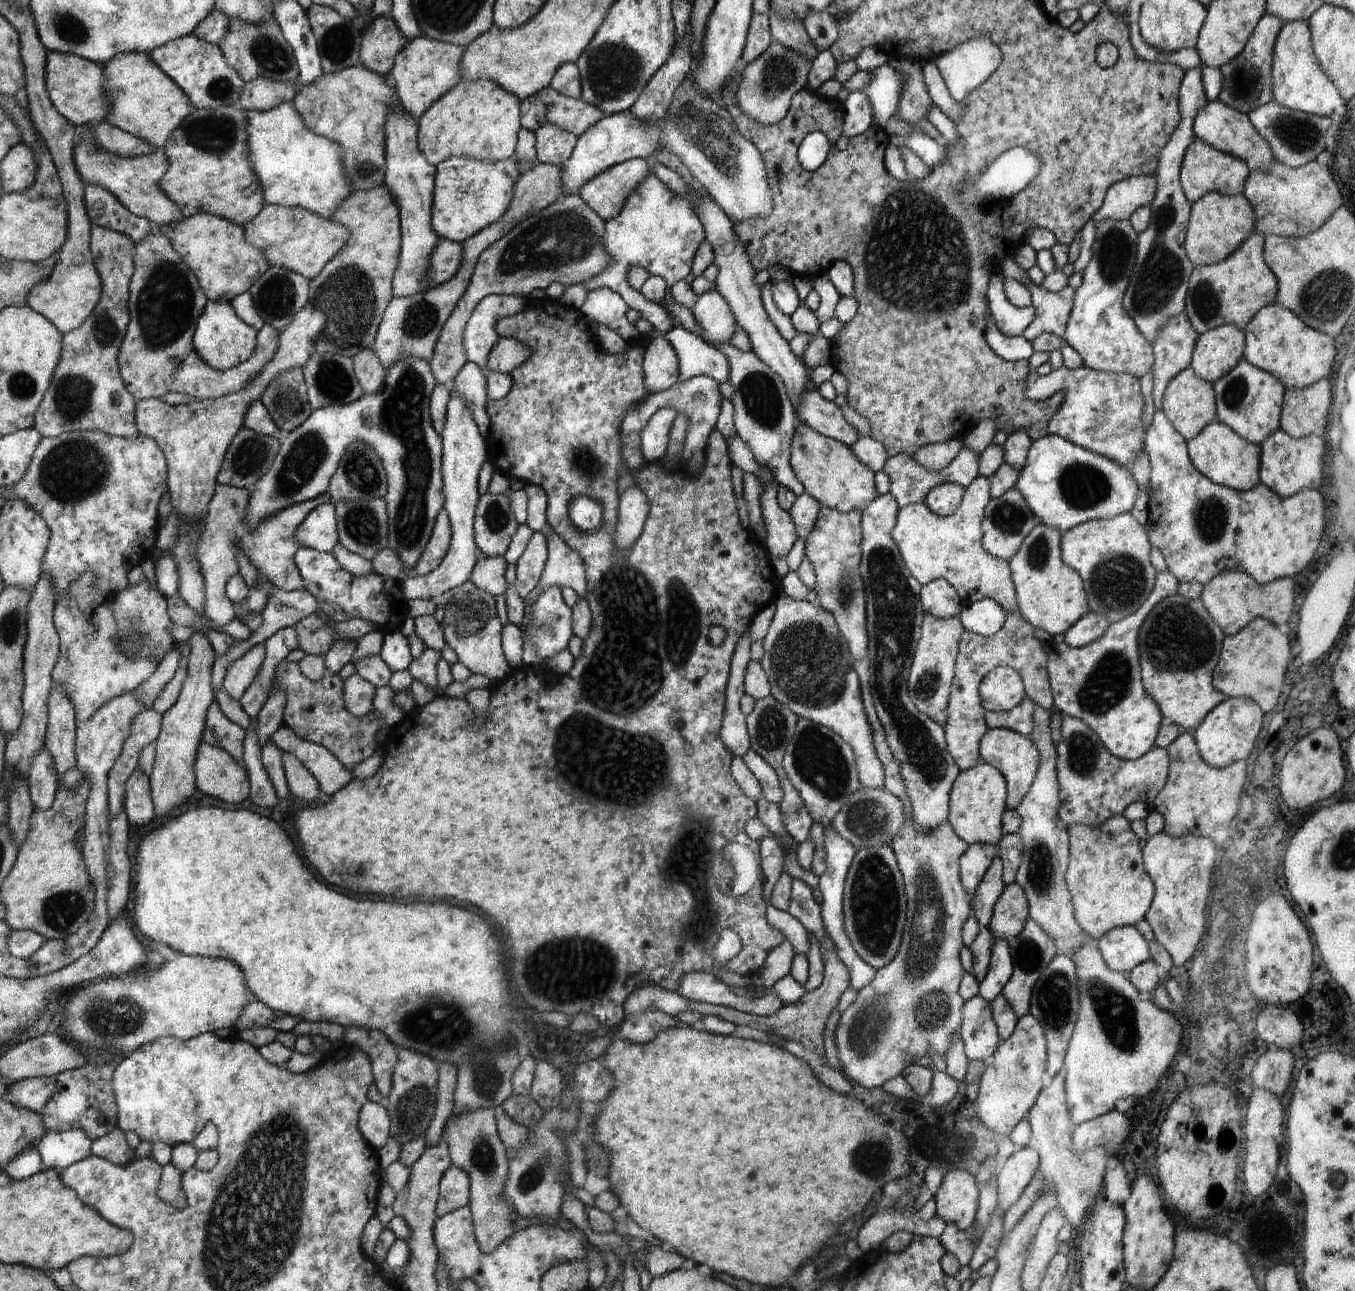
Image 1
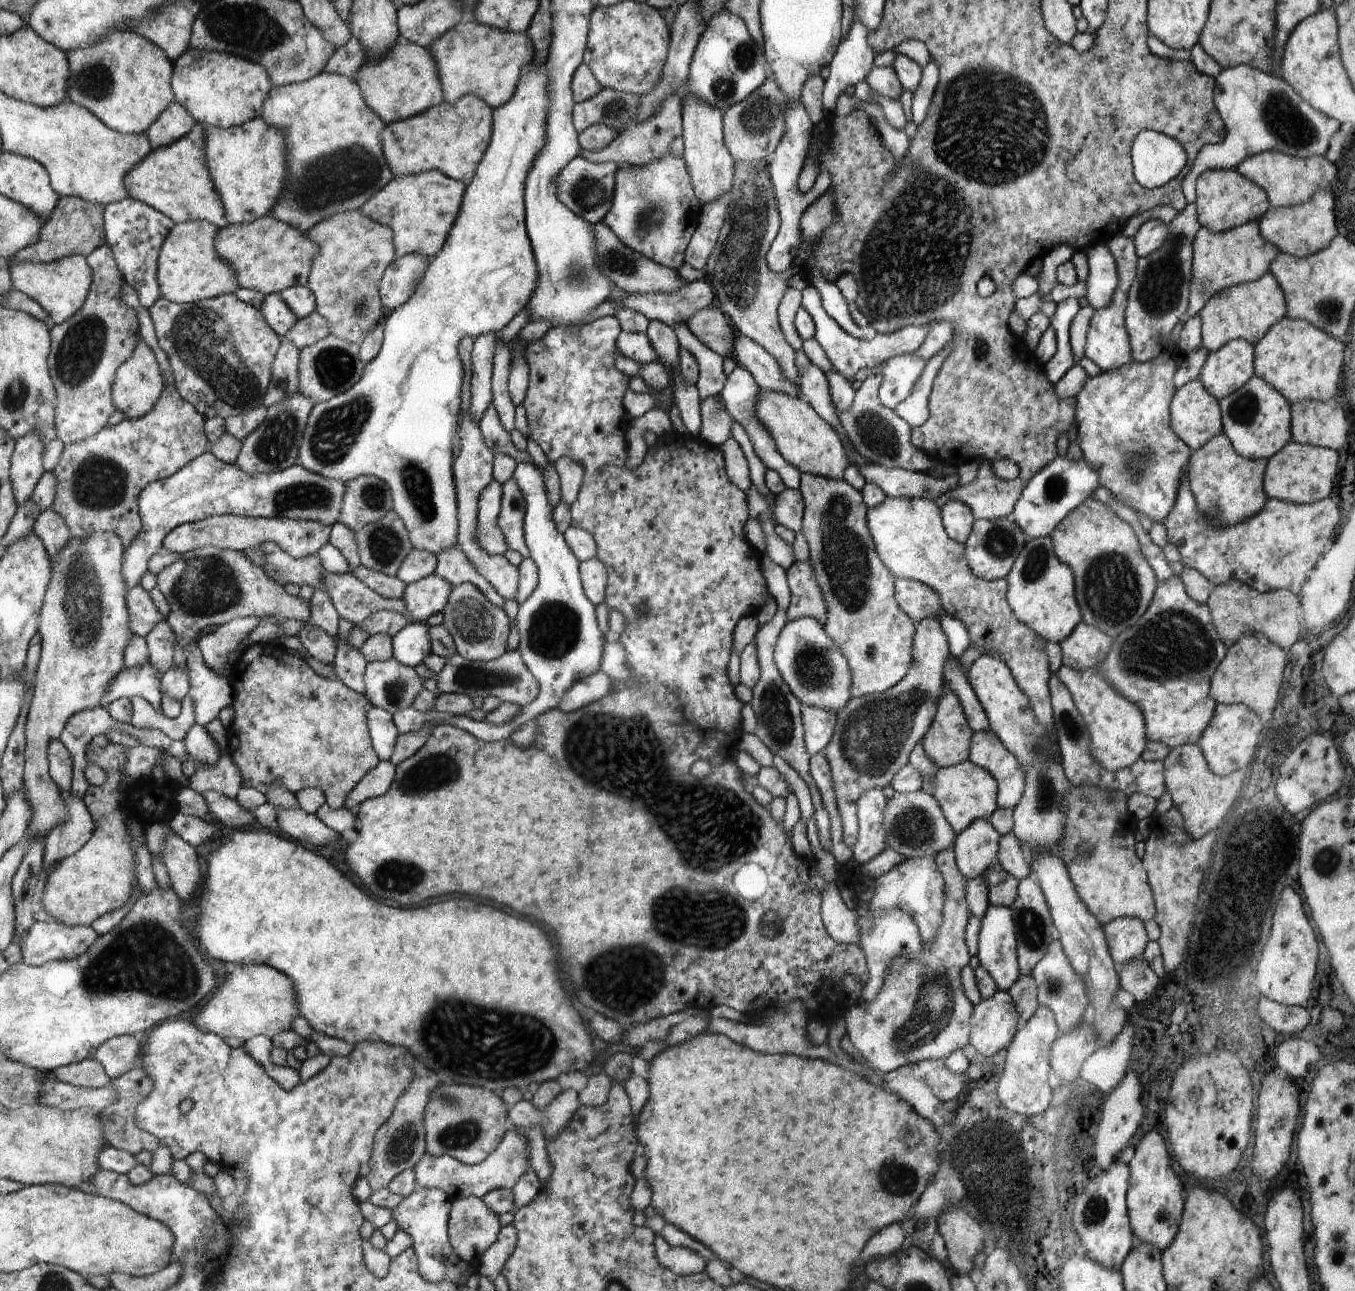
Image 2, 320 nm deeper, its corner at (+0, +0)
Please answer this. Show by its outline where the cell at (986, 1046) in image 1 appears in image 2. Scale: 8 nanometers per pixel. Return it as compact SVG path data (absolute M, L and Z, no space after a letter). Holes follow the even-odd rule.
M996 991L996 994L989 999L982 999L979 1005L973 1007L970 1017L969 1043L976 1048L977 1053L982 1056L991 1057L1002 1049L1006 1049L1012 1042L1018 1028L1019 1014L1016 1005L1008 991Z

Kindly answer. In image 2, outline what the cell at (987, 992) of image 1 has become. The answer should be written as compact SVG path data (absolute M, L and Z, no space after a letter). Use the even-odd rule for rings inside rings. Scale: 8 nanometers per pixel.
M990 905L981 918L978 936L977 957L979 958L979 964L990 973L997 984L998 990L1008 991L1021 975L1017 959L1015 926L1010 909L1000 905Z

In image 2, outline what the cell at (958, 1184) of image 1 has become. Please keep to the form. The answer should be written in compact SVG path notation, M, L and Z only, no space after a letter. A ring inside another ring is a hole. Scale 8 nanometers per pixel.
M949 1207L937 1216L936 1227L944 1239L952 1268L961 1275L969 1275L974 1258L986 1241L978 1221L960 1207Z

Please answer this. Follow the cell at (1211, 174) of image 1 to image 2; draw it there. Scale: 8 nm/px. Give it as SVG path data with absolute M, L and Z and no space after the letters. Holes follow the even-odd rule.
M1237 169L1232 170L1215 170L1206 171L1200 175L1196 187L1197 199L1194 206L1197 208L1197 217L1200 226L1209 228L1213 233L1227 231L1250 221L1262 219L1267 214L1267 210L1271 207L1266 192L1257 184L1242 176Z

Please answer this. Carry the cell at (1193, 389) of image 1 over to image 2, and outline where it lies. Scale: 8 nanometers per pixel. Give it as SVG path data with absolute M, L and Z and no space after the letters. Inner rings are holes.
M1199 378L1191 380L1175 390L1169 411L1172 430L1191 452L1199 450L1212 438L1223 433L1219 401L1207 391Z

